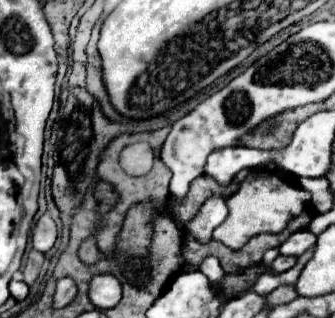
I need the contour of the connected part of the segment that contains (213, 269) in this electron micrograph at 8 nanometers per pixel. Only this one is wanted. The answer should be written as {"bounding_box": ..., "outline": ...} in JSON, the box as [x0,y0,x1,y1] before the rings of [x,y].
{"bounding_box":[200,256,224,286],"outline":[[[216,256],[206,258],[206,260],[202,262],[202,266],[200,266],[200,272],[206,274],[206,278],[210,280],[210,284],[214,284],[214,286],[222,286],[220,282],[222,282],[222,278],[224,278],[224,270],[220,268]]]}

